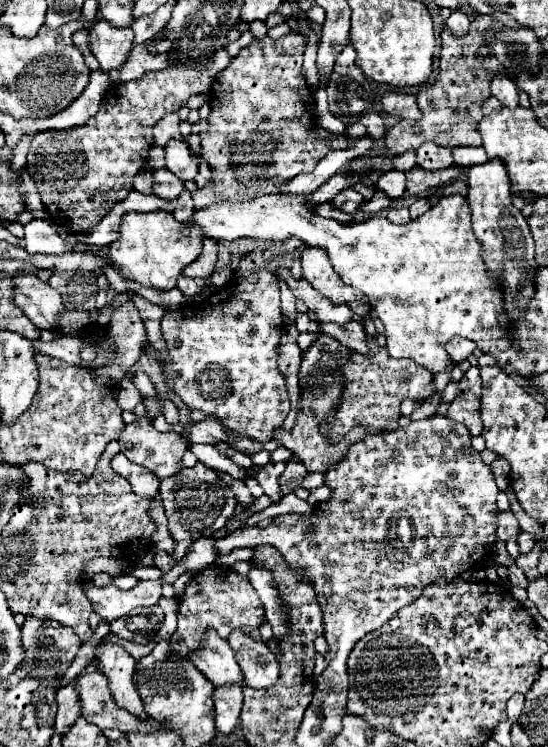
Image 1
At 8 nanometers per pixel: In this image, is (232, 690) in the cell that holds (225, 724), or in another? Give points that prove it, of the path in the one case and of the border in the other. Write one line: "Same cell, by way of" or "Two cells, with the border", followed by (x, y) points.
Same cell, by way of (228, 719)

